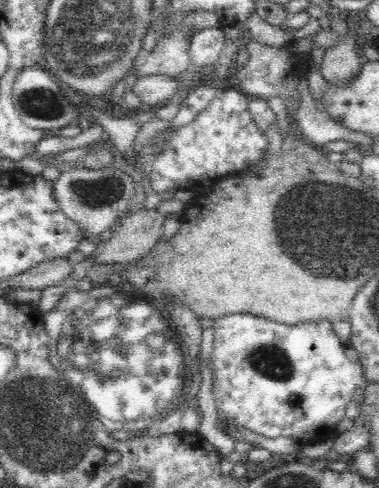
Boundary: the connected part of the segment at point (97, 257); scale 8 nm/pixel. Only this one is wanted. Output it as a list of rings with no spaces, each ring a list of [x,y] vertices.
[[[138,209],[122,223],[110,238],[104,238],[90,257],[94,264],[132,263],[146,256],[164,236],[166,214],[158,210]]]

